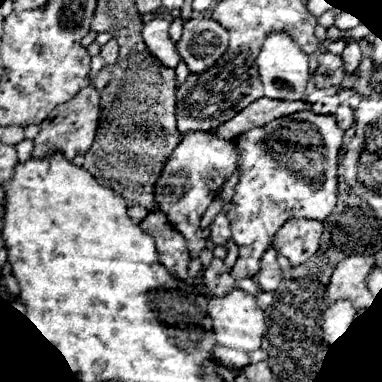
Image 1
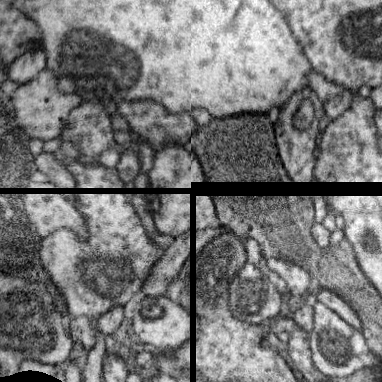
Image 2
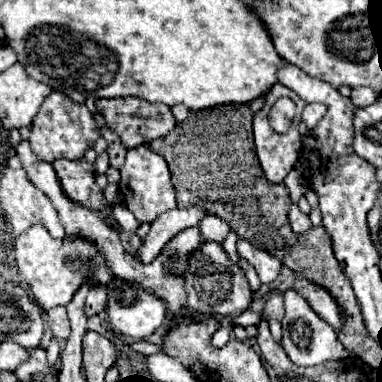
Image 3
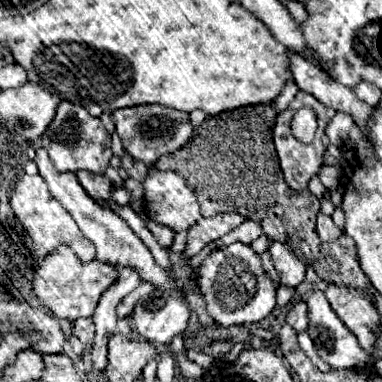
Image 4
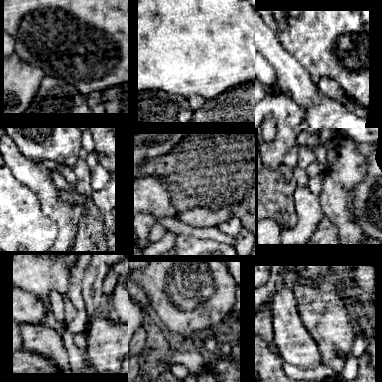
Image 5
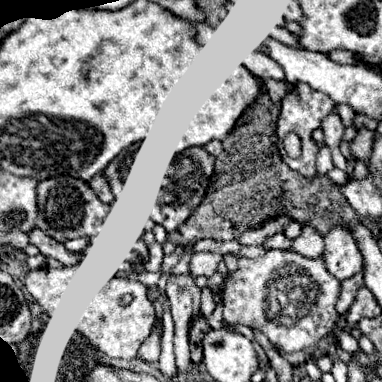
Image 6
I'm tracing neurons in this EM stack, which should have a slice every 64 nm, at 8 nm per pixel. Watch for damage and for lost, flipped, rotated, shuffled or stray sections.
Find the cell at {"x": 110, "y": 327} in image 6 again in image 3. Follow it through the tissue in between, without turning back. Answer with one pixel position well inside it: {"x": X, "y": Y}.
{"x": 23, "y": 205}

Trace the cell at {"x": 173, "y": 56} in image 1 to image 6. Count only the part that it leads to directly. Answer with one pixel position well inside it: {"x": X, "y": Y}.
{"x": 342, "y": 255}

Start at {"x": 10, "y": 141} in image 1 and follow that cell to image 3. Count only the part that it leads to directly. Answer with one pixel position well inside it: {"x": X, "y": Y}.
{"x": 315, "y": 113}

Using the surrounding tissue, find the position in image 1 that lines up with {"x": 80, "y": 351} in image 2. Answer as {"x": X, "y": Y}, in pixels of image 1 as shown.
{"x": 363, "y": 103}

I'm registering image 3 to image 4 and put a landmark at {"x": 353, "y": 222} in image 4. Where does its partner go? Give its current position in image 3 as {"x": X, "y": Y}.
{"x": 328, "y": 210}

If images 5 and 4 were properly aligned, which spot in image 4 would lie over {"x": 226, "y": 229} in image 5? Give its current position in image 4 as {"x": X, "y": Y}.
{"x": 249, "y": 231}

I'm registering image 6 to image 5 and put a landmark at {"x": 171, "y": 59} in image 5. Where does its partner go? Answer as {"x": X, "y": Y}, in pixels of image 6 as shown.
{"x": 142, "y": 107}

